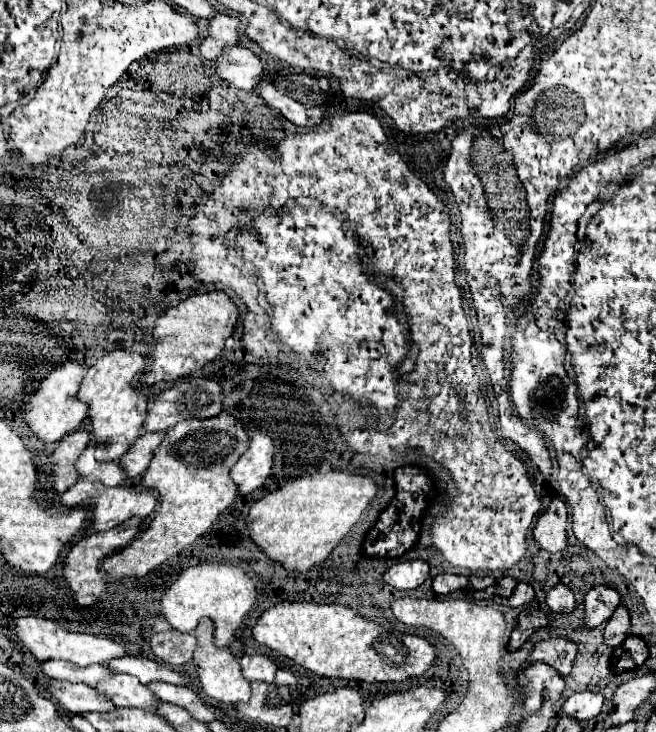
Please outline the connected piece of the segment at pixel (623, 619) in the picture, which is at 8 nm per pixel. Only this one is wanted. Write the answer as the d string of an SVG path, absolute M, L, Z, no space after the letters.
M618 605L614 615L606 623L604 643L610 645L610 647L622 645L624 639L628 637L628 629L630 629L630 613L628 613L628 609L624 605Z

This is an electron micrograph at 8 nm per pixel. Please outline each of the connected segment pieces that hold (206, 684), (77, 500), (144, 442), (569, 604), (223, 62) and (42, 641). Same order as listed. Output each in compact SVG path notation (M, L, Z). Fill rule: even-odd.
M204 617L198 627L196 627L196 651L194 651L194 663L198 667L198 681L204 689L204 693L212 699L218 699L222 703L238 703L238 701L246 701L250 699L250 681L246 681L242 677L242 669L240 669L240 661L238 657L230 651L230 649L220 649L214 645L214 625L212 619Z
M80 479L76 485L72 485L64 495L60 495L62 505L74 507L74 505L92 505L94 507L94 527L96 531L108 531L130 517L142 517L146 519L158 505L156 495L150 489L134 489L134 487L106 487L98 481L84 481Z
M164 431L144 433L136 439L132 449L128 449L128 453L120 459L120 463L128 471L128 477L136 477L136 475L146 473L146 469L152 461L152 453L160 447L160 441L164 441Z
M558 583L546 593L546 603L554 613L572 613L576 609L576 597L570 587Z
M230 47L216 61L216 73L234 87L256 87L268 75L262 59L246 47Z
M20 617L16 621L16 635L18 635L18 643L22 647L26 647L28 651L32 651L36 655L36 659L40 659L40 661L64 659L64 661L72 661L80 667L88 667L88 665L108 663L112 659L120 659L120 657L128 655L126 645L122 645L114 639L96 637L96 635L88 635L88 633L72 633L72 631L62 629L56 621L44 619L44 617Z

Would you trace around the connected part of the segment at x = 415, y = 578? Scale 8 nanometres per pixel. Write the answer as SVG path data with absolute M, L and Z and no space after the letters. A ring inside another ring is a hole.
M400 561L384 573L384 581L396 589L416 589L428 579L428 575L430 565L426 561Z

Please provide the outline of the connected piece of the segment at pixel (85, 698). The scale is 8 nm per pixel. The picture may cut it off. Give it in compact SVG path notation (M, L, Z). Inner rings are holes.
M50 681L48 691L60 701L60 705L72 713L86 711L108 711L116 709L112 701L96 693L92 687L84 683L68 683L68 681Z

